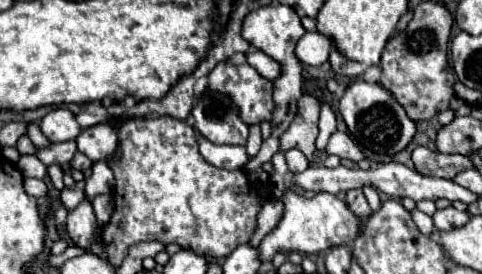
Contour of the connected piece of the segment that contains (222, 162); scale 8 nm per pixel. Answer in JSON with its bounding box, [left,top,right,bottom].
[198,134,250,170]

